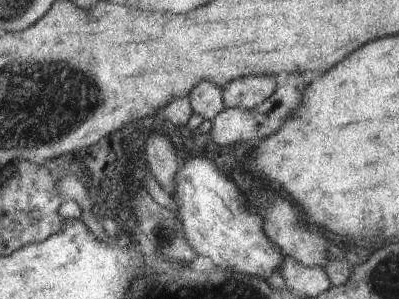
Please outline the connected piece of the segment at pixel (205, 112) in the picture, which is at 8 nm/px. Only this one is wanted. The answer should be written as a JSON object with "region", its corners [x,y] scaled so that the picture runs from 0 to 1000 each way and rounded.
{"region":[[[504,271],[484,304],[474,311],[474,344],[484,378],[504,385],[509,398],[531,401],[551,371],[559,371],[559,294],[539,278]]]}

